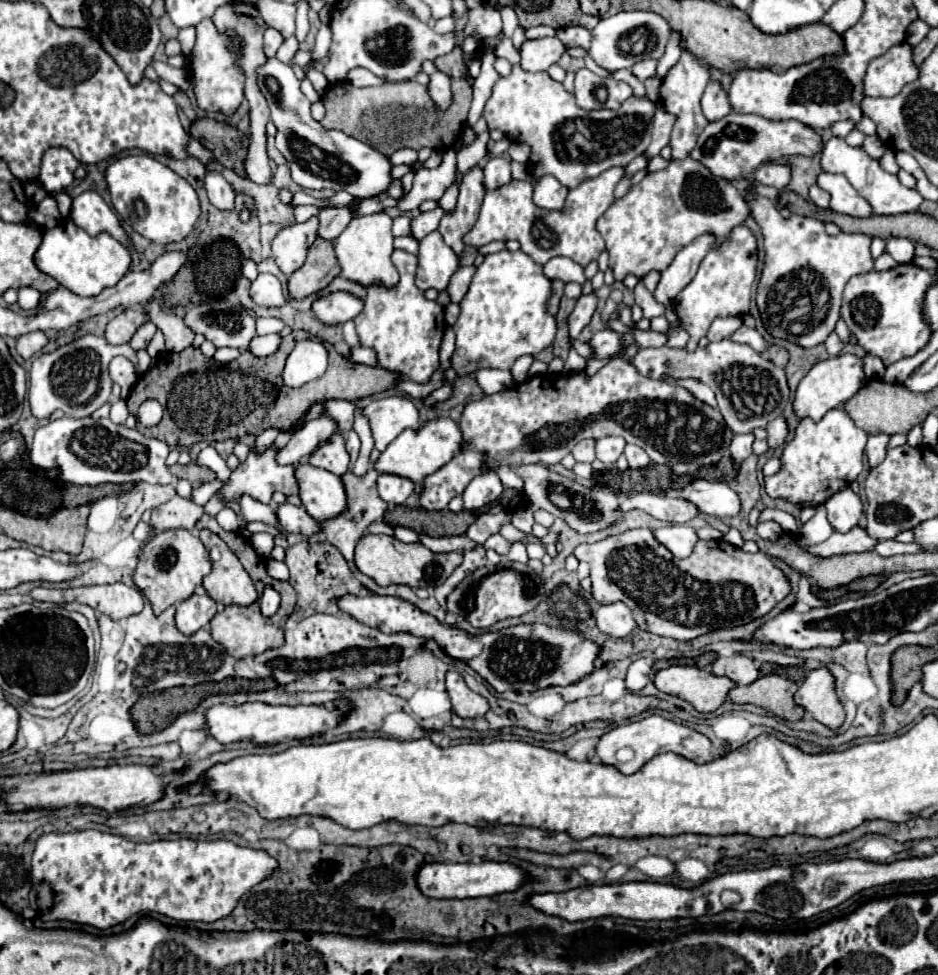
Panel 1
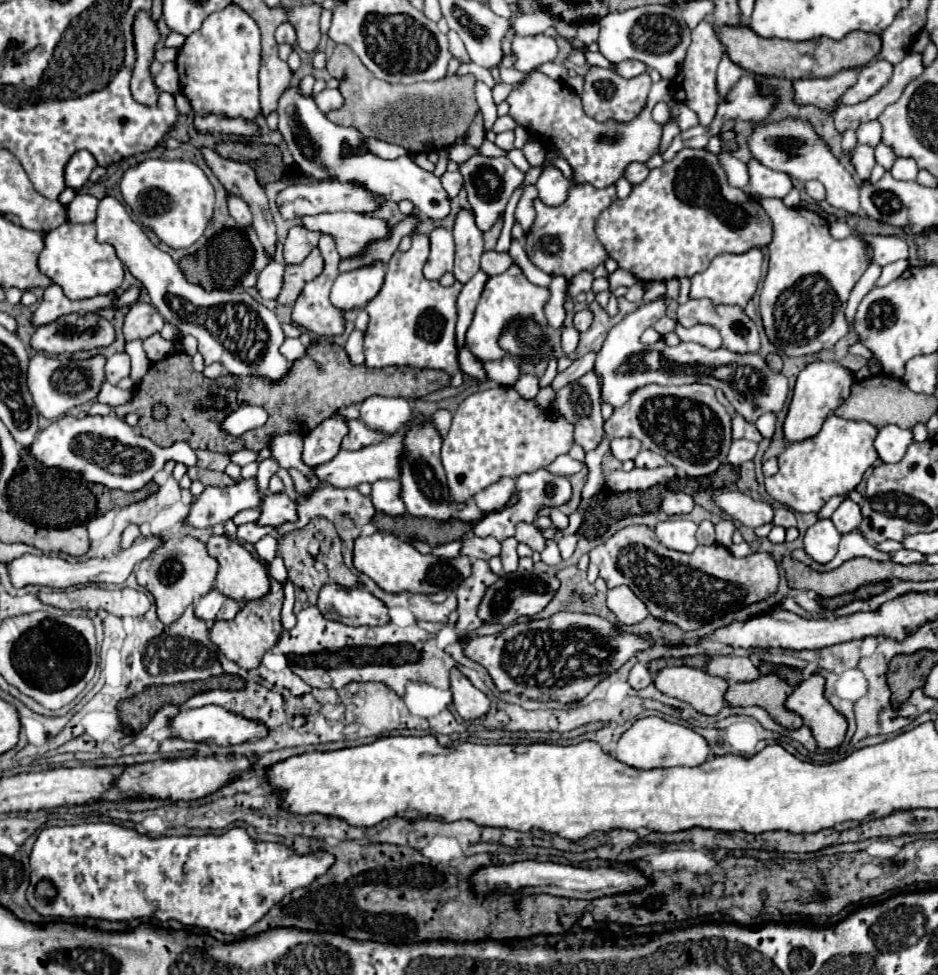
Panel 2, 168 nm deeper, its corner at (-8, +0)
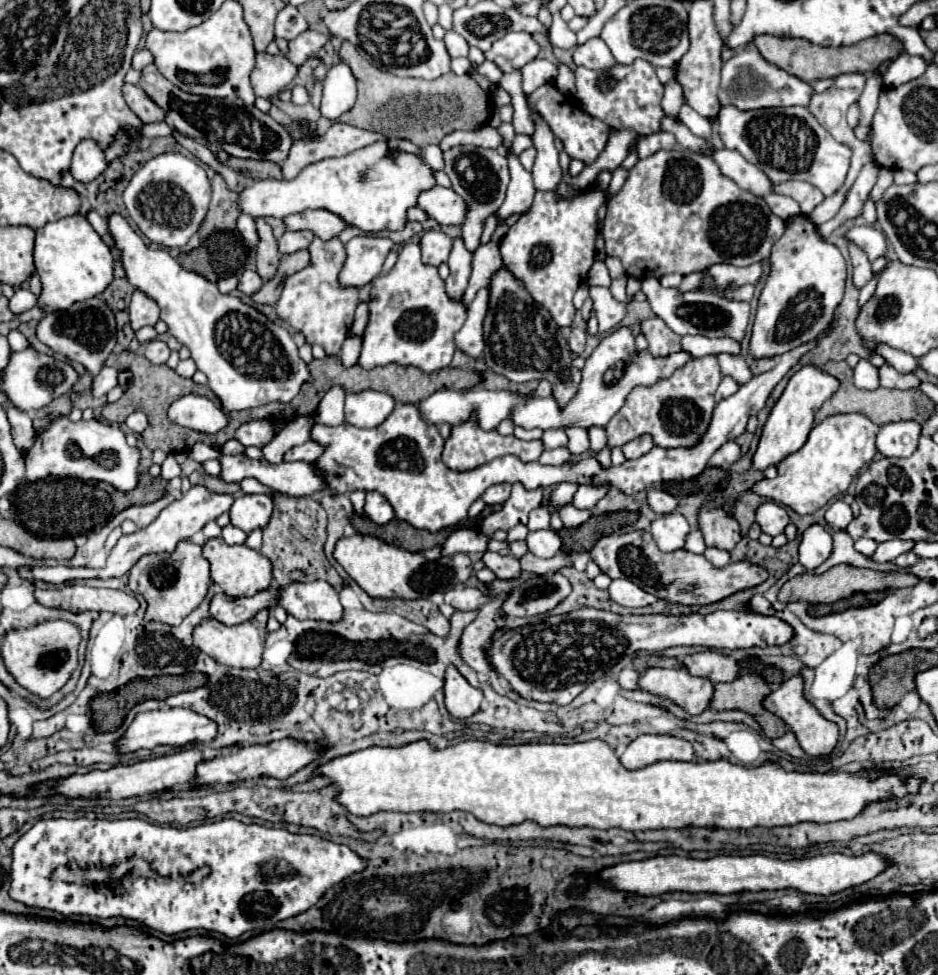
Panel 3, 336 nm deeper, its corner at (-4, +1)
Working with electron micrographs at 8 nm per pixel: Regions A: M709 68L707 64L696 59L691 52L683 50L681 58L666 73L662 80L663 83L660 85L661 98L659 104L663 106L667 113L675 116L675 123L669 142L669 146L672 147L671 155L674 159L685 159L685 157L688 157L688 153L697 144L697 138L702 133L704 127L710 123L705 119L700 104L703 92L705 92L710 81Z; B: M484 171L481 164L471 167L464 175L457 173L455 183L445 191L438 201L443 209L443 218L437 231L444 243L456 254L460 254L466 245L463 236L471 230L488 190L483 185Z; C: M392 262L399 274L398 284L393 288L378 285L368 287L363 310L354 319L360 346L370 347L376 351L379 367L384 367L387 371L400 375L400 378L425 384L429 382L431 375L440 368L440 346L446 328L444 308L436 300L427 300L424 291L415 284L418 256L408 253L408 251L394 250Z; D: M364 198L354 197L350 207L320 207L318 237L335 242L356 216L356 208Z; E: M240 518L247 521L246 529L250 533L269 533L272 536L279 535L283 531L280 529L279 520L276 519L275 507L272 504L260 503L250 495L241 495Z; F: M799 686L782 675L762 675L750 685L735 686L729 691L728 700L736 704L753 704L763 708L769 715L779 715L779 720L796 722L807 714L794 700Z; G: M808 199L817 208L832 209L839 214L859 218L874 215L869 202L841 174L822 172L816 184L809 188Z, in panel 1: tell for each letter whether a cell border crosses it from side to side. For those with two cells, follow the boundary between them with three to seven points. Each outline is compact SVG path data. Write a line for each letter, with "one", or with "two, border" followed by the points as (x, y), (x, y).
A: one
B: two, border (462, 175), (457, 188), (455, 206), (450, 212), (444, 214)
C: one
D: one
E: two, border (248, 522), (258, 520), (279, 528)
F: one
G: two, border (816, 184), (823, 188), (830, 196), (828, 207)

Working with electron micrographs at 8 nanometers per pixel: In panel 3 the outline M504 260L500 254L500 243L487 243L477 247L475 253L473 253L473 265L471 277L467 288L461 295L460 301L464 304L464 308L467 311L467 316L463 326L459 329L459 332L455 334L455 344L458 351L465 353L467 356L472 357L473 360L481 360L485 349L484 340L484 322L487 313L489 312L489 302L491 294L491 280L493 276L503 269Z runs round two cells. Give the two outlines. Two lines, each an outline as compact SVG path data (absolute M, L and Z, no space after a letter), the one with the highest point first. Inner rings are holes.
M487 243L477 247L473 253L471 277L460 301L467 309L473 303L477 292L483 287L490 287L493 276L503 269L504 260L500 254L500 243Z
M491 287L481 288L473 299L473 303L466 309L467 316L459 332L455 334L455 344L458 351L481 360L485 349L484 322L489 312Z

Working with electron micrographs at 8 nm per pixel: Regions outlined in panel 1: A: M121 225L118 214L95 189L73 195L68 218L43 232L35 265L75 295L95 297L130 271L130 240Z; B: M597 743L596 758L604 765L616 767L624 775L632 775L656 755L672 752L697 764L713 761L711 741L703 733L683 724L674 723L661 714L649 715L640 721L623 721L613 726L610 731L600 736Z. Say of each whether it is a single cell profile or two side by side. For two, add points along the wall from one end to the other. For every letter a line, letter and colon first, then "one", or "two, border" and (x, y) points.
A: two, border (68, 217), (89, 234), (94, 235), (99, 232), (108, 232), (129, 247)
B: one

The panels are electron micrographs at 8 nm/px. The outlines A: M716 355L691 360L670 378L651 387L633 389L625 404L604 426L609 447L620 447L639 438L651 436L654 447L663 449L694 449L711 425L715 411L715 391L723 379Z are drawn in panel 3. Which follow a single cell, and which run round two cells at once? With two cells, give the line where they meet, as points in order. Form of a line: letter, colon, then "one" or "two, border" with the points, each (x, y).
A: one

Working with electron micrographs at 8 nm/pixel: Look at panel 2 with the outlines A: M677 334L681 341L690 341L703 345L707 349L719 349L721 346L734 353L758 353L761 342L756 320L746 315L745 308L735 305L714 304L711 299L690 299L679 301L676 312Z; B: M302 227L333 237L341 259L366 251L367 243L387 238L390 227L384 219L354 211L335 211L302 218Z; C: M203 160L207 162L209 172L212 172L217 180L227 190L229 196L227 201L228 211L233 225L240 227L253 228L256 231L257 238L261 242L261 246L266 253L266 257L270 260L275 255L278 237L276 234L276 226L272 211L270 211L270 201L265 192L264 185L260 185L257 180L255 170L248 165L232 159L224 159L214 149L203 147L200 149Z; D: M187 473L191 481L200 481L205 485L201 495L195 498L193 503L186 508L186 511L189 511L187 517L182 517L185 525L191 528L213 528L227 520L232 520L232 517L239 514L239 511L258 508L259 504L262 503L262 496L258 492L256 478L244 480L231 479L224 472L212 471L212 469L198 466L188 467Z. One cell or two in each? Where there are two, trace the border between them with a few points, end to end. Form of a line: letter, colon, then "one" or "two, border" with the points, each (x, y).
A: two, border (676, 324), (689, 327), (695, 324), (708, 323), (720, 334), (723, 345)
B: one
C: two, border (229, 195), (234, 194), (238, 196), (246, 204), (251, 214), (252, 227)
D: two, border (236, 482), (222, 487), (205, 486)

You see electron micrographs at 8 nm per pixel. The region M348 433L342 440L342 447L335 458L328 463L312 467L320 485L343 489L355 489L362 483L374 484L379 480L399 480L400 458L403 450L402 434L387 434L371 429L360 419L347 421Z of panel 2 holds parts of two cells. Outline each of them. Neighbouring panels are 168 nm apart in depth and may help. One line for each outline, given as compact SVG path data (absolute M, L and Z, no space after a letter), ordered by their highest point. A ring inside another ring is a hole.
M351 419L347 421L348 433L346 438L342 440L341 450L358 451L371 445L382 443L382 441L390 439L390 434L378 429L371 429L365 425L360 419Z
M396 433L390 439L382 441L376 445L359 449L358 451L339 450L335 458L328 463L312 467L315 477L320 485L343 489L355 489L362 483L374 484L379 480L395 479L399 480L400 458L403 450L402 434Z

